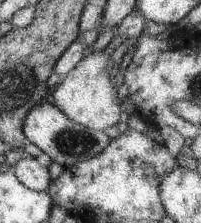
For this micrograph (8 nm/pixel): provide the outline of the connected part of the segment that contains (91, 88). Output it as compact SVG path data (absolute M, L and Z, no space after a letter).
M94 50L84 56L73 67L58 88L48 98L56 104L73 122L85 125L91 130L104 131L107 127L117 125L123 109L121 99L116 92L116 82L110 77L110 55L108 51Z

